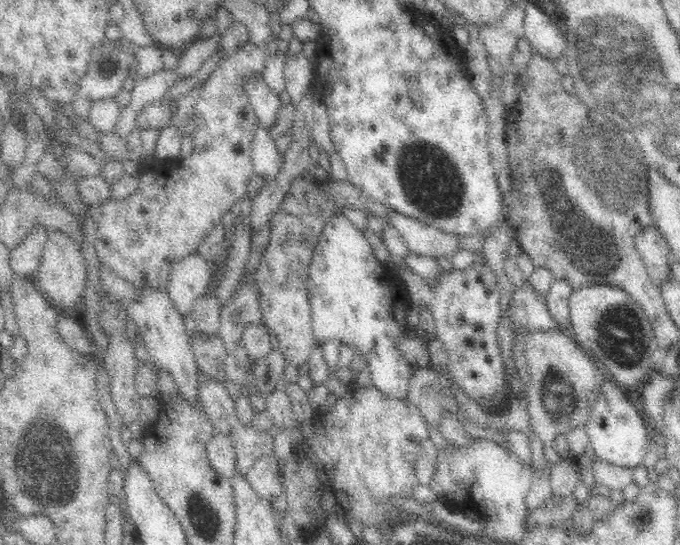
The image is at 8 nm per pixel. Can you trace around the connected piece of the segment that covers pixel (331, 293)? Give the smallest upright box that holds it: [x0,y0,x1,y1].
[306,214,412,399]

